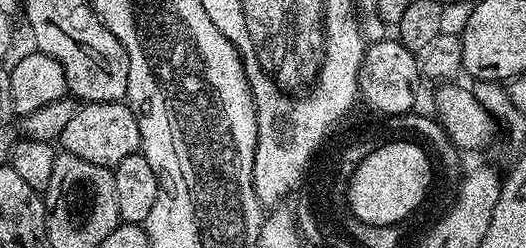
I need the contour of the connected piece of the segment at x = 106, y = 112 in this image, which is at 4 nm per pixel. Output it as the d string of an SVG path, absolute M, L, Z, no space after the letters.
M126 102L87 103L76 110L73 121L69 121L69 125L65 125L57 137L57 143L66 154L81 157L81 161L93 161L93 165L113 169L125 161L125 157L140 150L141 129L137 125L137 117Z

